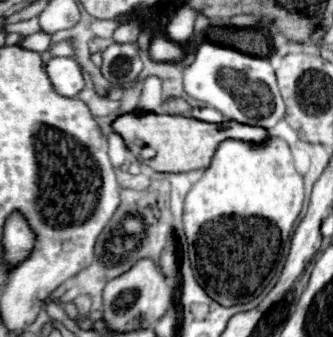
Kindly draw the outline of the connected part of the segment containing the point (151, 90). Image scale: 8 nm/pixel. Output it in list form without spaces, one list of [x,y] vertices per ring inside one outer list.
[[[158,76],[146,78],[136,112],[162,112],[162,82]]]

